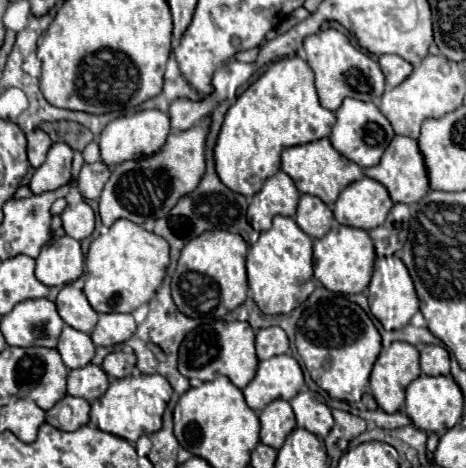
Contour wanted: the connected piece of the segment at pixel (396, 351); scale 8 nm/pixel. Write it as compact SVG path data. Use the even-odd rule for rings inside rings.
M392 342L392 346L378 356L378 360L374 364L374 370L370 374L370 390L372 390L372 396L376 398L378 406L386 414L394 414L394 412L400 410L400 406L404 404L406 386L420 376L418 358L420 358L418 350L408 342Z

